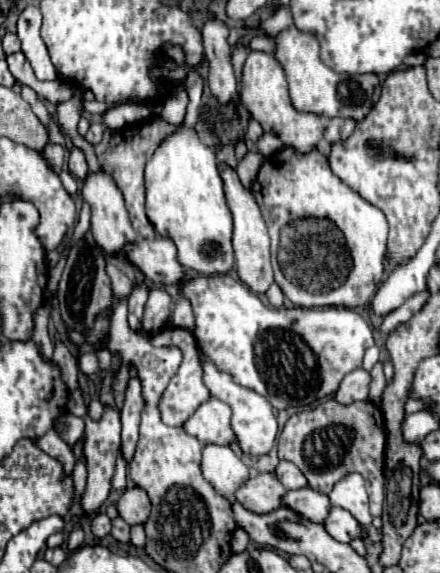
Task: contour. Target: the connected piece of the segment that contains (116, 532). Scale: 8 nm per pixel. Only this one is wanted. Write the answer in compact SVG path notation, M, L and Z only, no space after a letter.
M116 517L112 521L112 537L116 541L122 541L122 543L128 543L130 541L130 525L122 517Z

